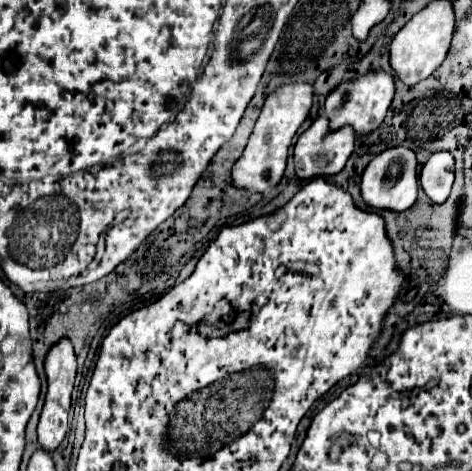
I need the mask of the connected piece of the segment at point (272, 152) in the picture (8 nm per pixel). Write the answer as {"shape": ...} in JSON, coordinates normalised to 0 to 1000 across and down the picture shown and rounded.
{"shape":[[[663,176],[595,180],[566,202],[553,244],[540,261],[532,291],[528,291],[528,304],[523,304],[515,329],[494,350],[489,376],[494,376],[498,397],[561,406],[561,401],[583,397],[595,384],[600,363],[604,363],[612,308],[617,308],[629,274],[638,270],[638,261],[650,253],[655,231],[659,231],[659,214],[663,214]]]}

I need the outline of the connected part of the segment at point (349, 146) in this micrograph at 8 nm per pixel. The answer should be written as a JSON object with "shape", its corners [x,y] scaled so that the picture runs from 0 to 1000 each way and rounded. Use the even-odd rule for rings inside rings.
{"shape":[[[676,244],[650,278],[642,278],[625,304],[625,363],[638,380],[663,380],[663,376],[701,376],[718,367],[739,329],[748,325],[752,308],[752,278],[744,265],[727,265],[722,274],[701,274],[689,244]]]}

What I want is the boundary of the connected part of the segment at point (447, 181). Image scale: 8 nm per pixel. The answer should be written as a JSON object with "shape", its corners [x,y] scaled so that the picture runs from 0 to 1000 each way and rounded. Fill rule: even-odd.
{"shape":[[[926,321],[896,350],[888,384],[917,431],[939,431],[951,418],[960,393],[960,363],[964,363],[964,338],[956,321]]]}

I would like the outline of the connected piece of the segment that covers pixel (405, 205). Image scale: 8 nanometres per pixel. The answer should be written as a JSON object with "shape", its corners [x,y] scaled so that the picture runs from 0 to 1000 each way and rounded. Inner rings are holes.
{"shape":[[[841,308],[828,316],[816,316],[811,325],[794,329],[782,350],[769,363],[765,376],[765,410],[778,435],[794,444],[837,444],[858,448],[867,444],[883,423],[883,325],[858,308]]]}

